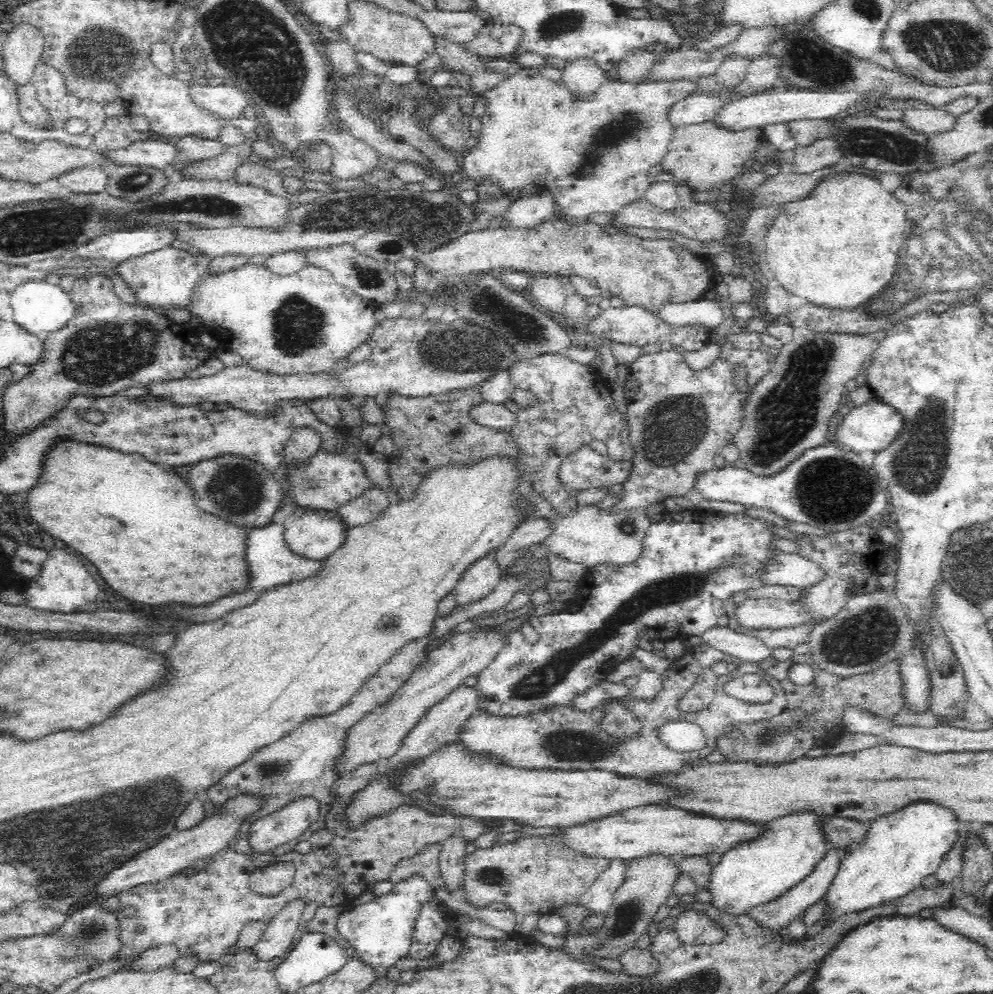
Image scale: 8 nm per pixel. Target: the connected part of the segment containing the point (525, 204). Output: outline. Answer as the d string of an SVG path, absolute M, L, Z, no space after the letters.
M545 189L537 195L521 197L508 205L502 214L504 229L530 230L553 217L554 200Z

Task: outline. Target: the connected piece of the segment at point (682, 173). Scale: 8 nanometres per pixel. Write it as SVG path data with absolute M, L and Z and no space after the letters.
M710 119L701 124L686 124L675 128L672 144L664 155L661 165L675 177L676 184L692 189L710 189L713 185L733 181L746 171L749 157L760 148L762 127L734 131L720 125L720 120Z

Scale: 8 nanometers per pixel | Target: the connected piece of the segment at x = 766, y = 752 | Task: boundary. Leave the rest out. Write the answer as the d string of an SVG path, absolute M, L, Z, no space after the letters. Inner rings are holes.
M810 652L803 656L794 654L786 662L778 662L776 658L768 658L758 666L781 682L786 693L786 706L781 714L770 720L756 722L752 726L740 726L732 737L724 737L718 741L718 749L726 761L754 762L758 764L780 764L796 760L804 756L811 748L826 744L827 731L837 727L841 720L844 704L857 704L867 708L879 716L894 719L906 702L904 696L904 681L901 673L904 665L904 655L872 668L864 674L855 674L846 678L838 678L826 671L818 670ZM794 664L810 665L814 678L810 684L796 684L789 677L789 670Z

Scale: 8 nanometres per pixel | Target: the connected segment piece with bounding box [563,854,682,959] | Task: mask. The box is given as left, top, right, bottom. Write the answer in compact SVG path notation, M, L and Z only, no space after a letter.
M648 854L630 858L624 862L624 881L614 890L612 902L606 912L601 931L595 935L565 936L564 952L574 954L597 955L616 959L616 954L624 948L632 948L662 904L674 893L674 884L680 878L682 869L676 862L676 854Z

